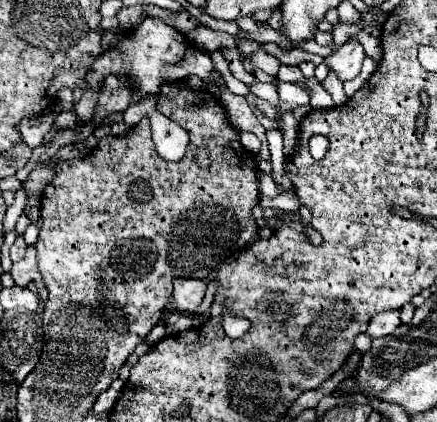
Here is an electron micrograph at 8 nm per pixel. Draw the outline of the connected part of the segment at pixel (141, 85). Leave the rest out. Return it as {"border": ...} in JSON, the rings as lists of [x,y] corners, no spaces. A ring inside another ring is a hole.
{"border":[[[144,18],[112,50],[108,50],[108,56],[104,56],[102,60],[98,56],[98,60],[94,60],[94,66],[86,74],[86,90],[84,90],[84,98],[76,106],[76,116],[80,122],[88,122],[92,118],[106,76],[116,76],[124,80],[126,84],[130,84],[132,94],[138,94],[140,100],[144,100],[148,96],[158,94],[164,82],[180,82],[190,74],[196,74],[202,80],[206,80],[212,70],[214,66],[210,56],[194,48],[190,42],[186,42],[184,34],[166,26],[160,18]]]}

